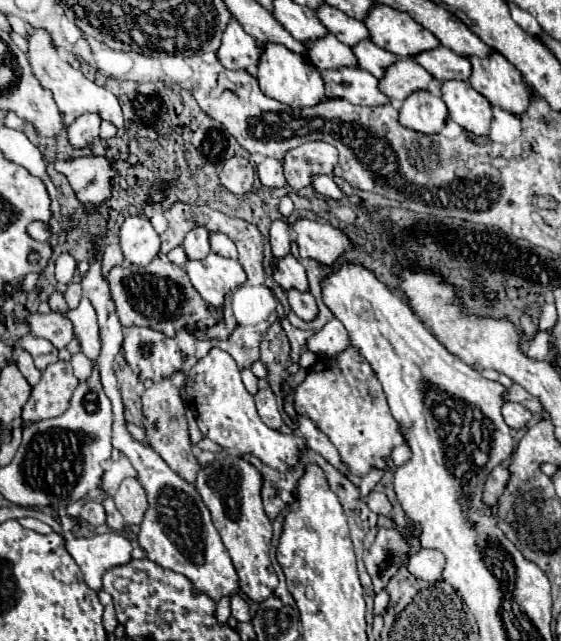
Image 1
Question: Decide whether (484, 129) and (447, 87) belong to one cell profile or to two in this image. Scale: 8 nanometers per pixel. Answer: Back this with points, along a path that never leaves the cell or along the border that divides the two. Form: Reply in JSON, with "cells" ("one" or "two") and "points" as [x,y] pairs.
{"cells":"one","points":[[460,115]]}

